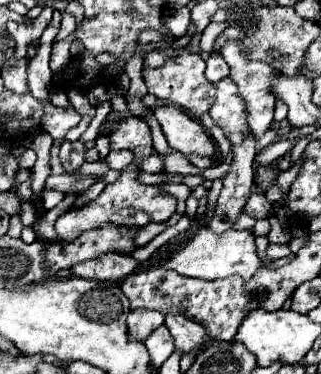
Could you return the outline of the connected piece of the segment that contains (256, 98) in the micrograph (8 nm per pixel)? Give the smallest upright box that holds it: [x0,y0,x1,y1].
[220,39,276,139]

